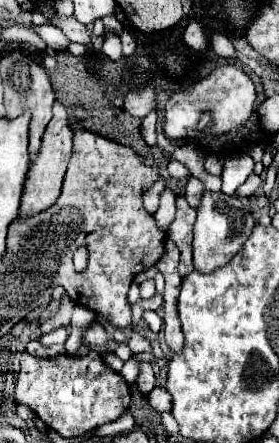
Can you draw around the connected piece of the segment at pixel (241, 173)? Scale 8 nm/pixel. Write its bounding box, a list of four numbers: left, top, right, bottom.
[221,154,254,194]

